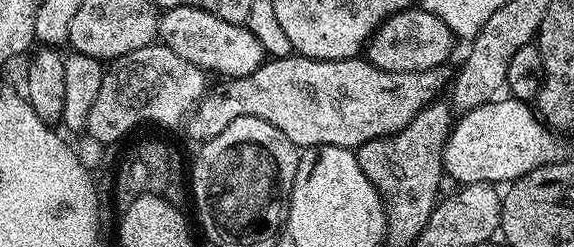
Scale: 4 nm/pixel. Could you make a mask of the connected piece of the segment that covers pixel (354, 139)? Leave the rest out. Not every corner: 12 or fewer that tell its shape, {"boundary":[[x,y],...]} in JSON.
{"boundary":[[266,59],[195,110],[197,142],[263,118],[298,149],[394,136],[444,67]]}

